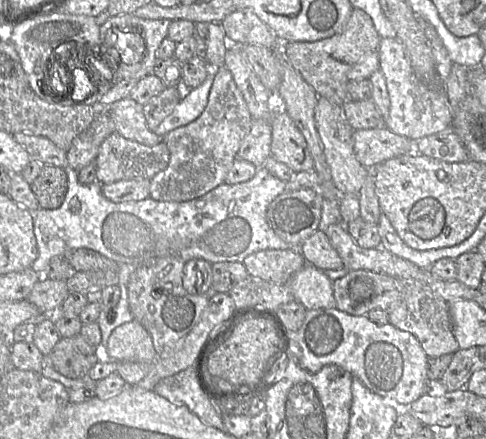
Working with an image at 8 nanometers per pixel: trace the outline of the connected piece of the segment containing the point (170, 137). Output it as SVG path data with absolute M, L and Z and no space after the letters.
M219 68L210 89L208 103L193 122L163 136L170 161L166 169L150 180L150 198L163 202L184 202L199 198L225 183L240 145L249 133L252 117L231 72Z

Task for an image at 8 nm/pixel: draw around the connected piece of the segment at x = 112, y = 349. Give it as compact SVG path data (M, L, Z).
M137 321L115 328L108 338L106 355L116 362L152 363L157 353L149 332Z

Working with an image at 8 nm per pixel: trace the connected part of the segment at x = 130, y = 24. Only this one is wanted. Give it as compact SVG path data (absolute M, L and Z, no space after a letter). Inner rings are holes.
M121 14L110 17L102 26L100 26L99 44L104 38L106 32L110 33L110 45L104 53L111 59L112 86L121 80L140 80L143 77L152 74L156 57L156 51L161 42L167 38L168 27L171 21L167 19L148 20L141 19L133 14Z

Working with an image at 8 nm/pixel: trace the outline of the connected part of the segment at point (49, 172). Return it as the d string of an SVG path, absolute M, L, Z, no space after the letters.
M44 165L31 184L40 208L58 209L64 202L68 190L68 177L64 168Z

